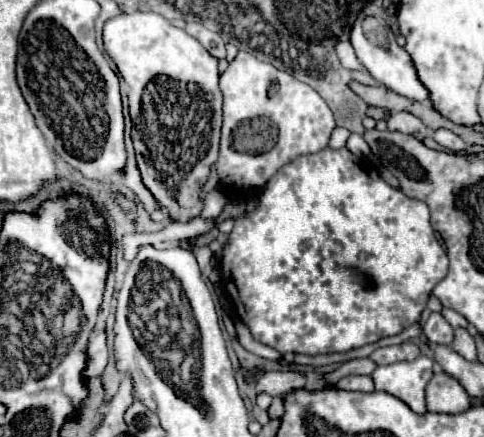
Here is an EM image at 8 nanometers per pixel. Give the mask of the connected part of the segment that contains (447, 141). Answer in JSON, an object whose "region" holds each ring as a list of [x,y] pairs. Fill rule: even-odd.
{"region":[[[437,129],[437,131],[433,133],[433,139],[435,139],[439,145],[443,145],[443,147],[455,151],[455,153],[461,153],[461,151],[467,149],[465,141],[461,141],[461,137],[457,137],[455,133],[451,133],[451,131],[447,131],[447,129]]]}

